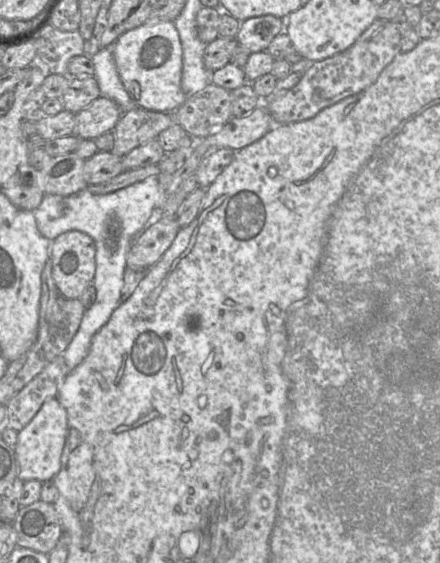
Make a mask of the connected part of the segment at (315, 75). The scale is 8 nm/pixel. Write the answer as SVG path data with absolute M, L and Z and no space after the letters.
M376 19L347 50L327 59L316 61L300 81L289 90L275 92L261 98L274 124L304 121L321 110L360 93L372 85L381 72L401 53L401 34L391 20Z

